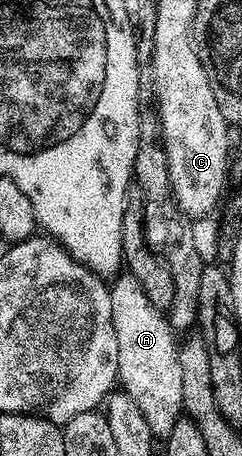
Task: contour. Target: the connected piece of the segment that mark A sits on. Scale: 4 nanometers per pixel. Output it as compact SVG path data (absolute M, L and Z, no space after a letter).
M128 271L112 278L109 294L111 319L119 345L117 380L120 388L131 395L154 438L164 439L183 411L183 371L177 358L179 341L176 336L173 338L175 329L168 316L156 309L147 295L143 295L139 283Z

